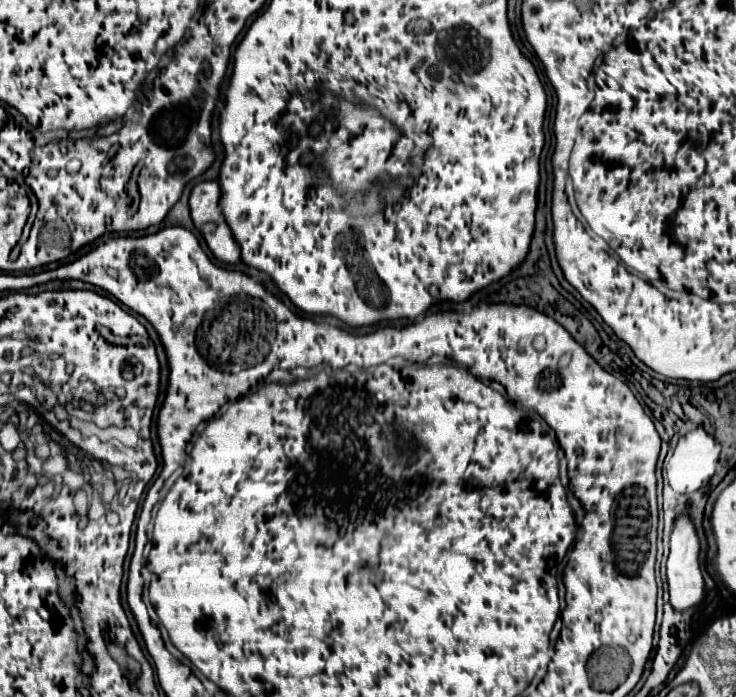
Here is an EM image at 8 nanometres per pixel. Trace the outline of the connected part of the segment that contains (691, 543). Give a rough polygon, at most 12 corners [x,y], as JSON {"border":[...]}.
{"border":[[677,515],[667,559],[677,613],[705,597],[691,515]]}

